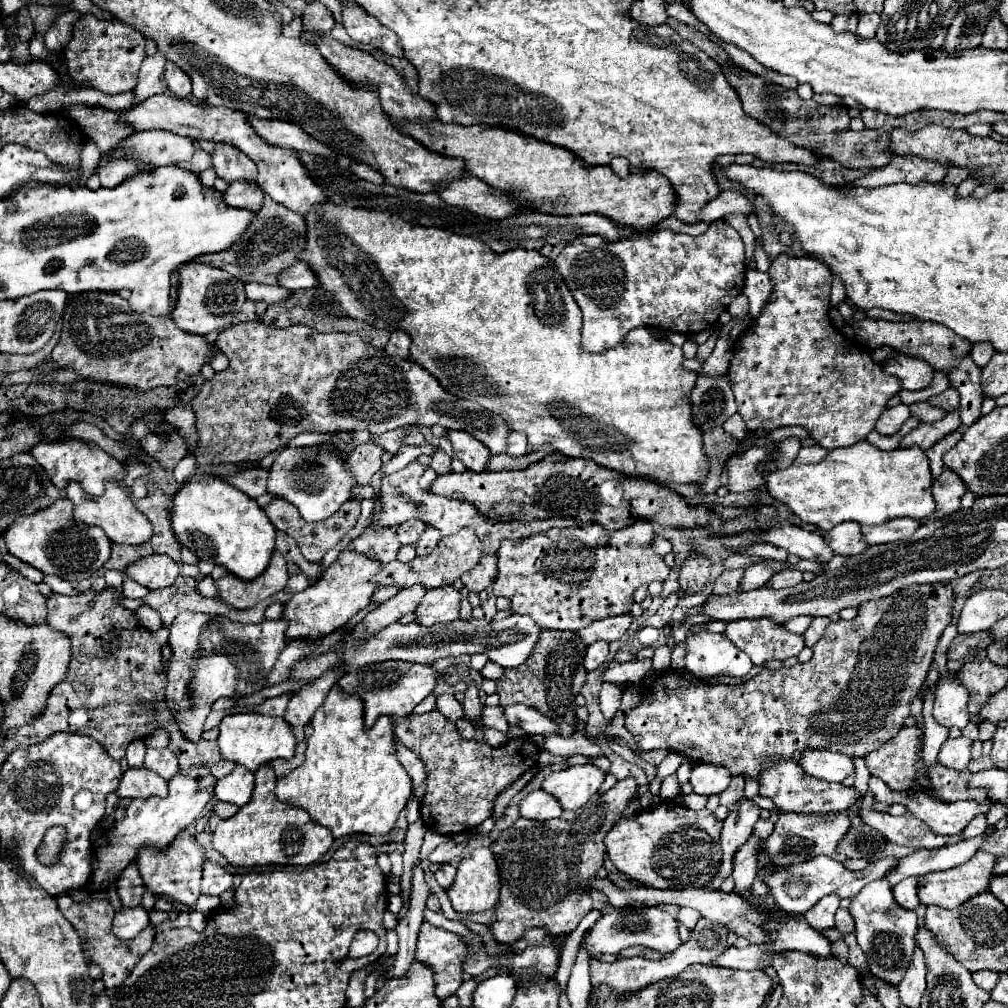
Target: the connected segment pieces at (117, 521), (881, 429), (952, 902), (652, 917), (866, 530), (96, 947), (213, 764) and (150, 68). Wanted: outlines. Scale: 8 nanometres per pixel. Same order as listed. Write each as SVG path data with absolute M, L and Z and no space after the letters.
M73 480L67 484L65 490L67 490L67 498L75 504L75 520L85 522L89 526L101 526L111 542L143 544L143 542L147 542L151 538L151 534L153 534L151 522L145 520L145 516L133 506L133 502L127 496L125 488L121 488L117 482L109 482L101 496L89 496L81 488L81 484L77 484Z
M899 404L899 406L895 406L895 408L887 408L887 410L879 416L875 430L877 430L879 434L883 434L883 436L891 436L891 434L895 434L895 432L901 428L901 424L903 424L909 416L911 416L911 414L909 414L909 406L905 406L905 404Z
M985 850L977 852L967 864L943 870L943 872L933 872L933 874L925 874L919 878L919 900L929 906L929 904L937 904L941 908L957 908L959 904L965 904L969 898L987 892L989 890L989 880L993 878L993 868L997 864L997 858Z
M657 906L651 908L631 908L631 910L615 910L611 914L603 914L595 926L591 928L591 932L585 938L587 942L587 952L589 956L593 954L619 954L623 948L627 946L647 946L653 948L661 954L661 958L673 954L677 950L677 946L681 946L681 938L679 938L679 930L677 930L677 920L663 912Z
M899 518L899 520L889 520L887 524L879 526L863 526L863 536L867 544L887 544L887 542L897 542L897 540L907 540L913 536L913 532L919 528L917 520L909 518Z
M65 892L59 894L57 898L59 910L61 914L73 924L73 928L79 932L81 938L81 946L85 952L85 958L97 966L101 966L103 970L103 984L107 988L115 988L119 986L133 970L133 966L137 964L137 960L151 948L153 938L155 938L155 928L149 924L149 928L145 928L145 932L141 932L141 936L133 938L133 940L117 940L111 932L111 906L107 900L93 900L87 898L83 902L75 902L71 900Z
M173 722L173 728L169 730L169 738L168 747L177 754L181 772L187 772L191 766L207 766L207 768L211 768L215 778L223 778L223 776L231 774L231 770L235 768L233 762L227 762L221 758L217 740L201 738L197 742L191 742L181 734L181 730L175 722Z
M155 52L151 56L147 56L141 64L141 70L139 70L139 84L135 86L135 102L143 102L145 98L149 96L155 96L155 94L163 94L167 90L167 84L165 84L165 76L163 76L163 68L165 68L165 56L163 52Z

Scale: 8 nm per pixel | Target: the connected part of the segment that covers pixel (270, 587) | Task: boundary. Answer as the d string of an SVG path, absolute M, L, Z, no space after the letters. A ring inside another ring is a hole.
M275 550L269 566L255 580L241 580L237 576L229 574L227 568L221 568L221 566L213 568L211 578L217 584L221 600L237 610L243 610L243 608L251 608L257 602L283 590L287 584L289 572L287 572L285 556Z

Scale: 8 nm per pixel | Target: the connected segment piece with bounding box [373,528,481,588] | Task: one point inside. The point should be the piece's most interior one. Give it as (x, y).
(454, 555)

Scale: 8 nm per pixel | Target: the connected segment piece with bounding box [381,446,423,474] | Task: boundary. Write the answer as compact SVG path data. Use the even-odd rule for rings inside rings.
M403 446L389 462L385 462L381 466L381 472L383 474L389 474L389 472L395 472L395 470L401 470L405 468L409 462L413 462L417 456L421 456L423 450L421 448L413 448L413 446Z

